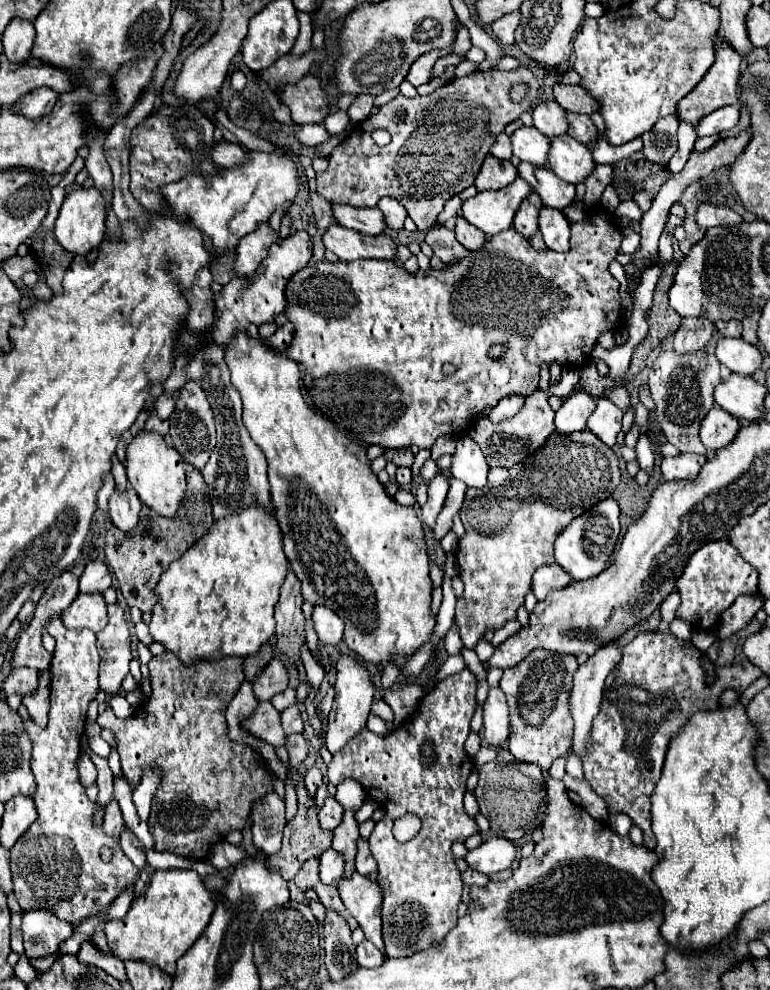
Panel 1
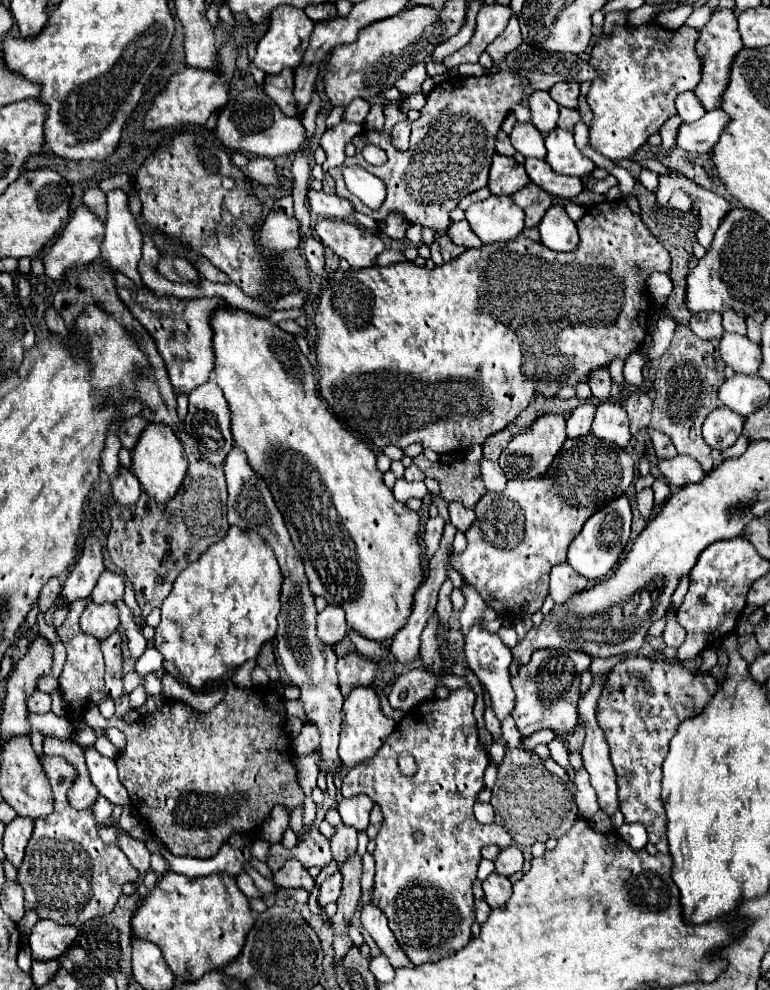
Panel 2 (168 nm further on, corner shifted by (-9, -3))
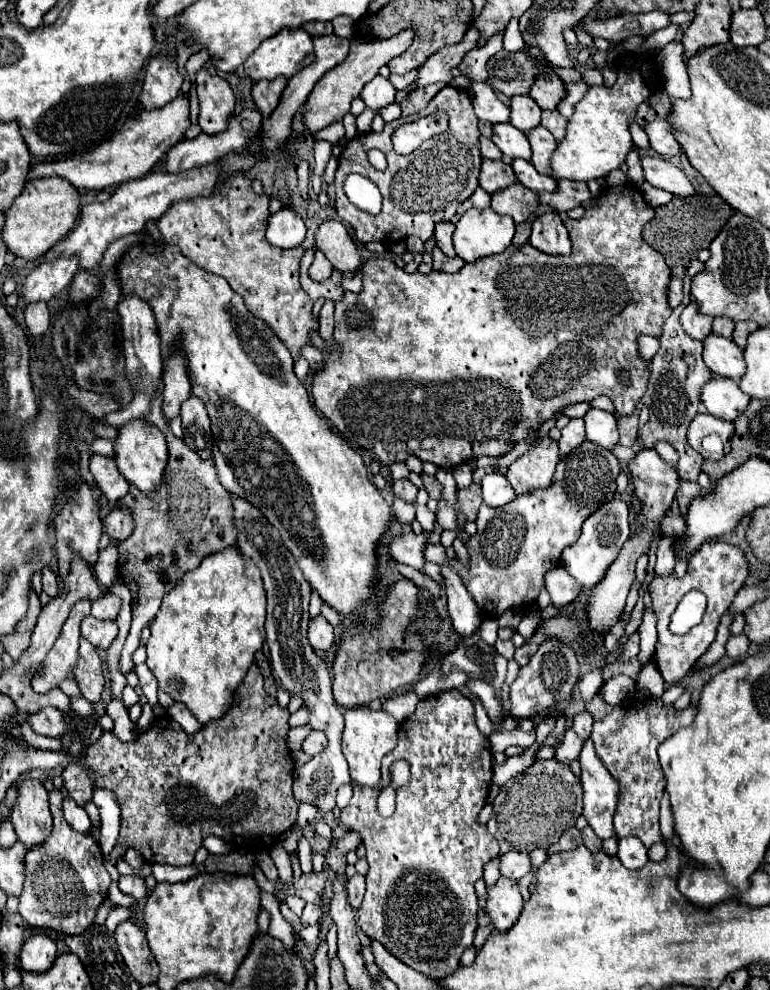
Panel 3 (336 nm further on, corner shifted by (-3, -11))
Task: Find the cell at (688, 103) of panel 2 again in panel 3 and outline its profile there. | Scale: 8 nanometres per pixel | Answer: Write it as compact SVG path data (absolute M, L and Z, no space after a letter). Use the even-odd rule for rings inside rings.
M669 42L661 50L661 72L665 76L665 90L669 94L669 100L687 100L691 96L689 88L689 74L687 64L683 60L683 42Z

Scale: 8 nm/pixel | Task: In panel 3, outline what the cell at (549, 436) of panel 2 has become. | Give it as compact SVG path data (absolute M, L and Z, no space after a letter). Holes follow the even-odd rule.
M549 436L533 444L521 454L505 472L515 494L527 494L537 488L547 488L553 480L555 466L559 460L557 442Z

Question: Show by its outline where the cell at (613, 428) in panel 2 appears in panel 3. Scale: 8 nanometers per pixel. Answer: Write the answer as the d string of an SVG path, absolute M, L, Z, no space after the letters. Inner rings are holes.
M591 408L585 414L585 428L587 428L587 440L593 444L599 444L607 450L613 450L615 444L619 444L619 432L617 432L617 418L605 410Z

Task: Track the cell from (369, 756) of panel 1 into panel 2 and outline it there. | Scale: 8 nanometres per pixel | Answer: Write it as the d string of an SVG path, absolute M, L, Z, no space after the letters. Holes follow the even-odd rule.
M471 686L449 692L445 700L429 698L417 704L403 716L403 720L397 724L397 730L391 734L391 740L383 744L377 756L367 760L367 764L349 770L341 784L343 798L365 794L381 806L383 822L375 838L375 886L371 904L387 916L389 928L395 934L399 946L417 966L425 962L437 962L467 946L471 940L471 924L475 922L475 896L471 886L477 878L481 850L489 844L499 848L507 848L511 844L511 836L505 828L499 824L481 824L473 816L473 804L477 802L477 794L485 788L483 772L489 764L487 750L479 742L473 704L475 692ZM401 752L409 752L417 760L417 774L413 778L405 778L399 772L397 758ZM415 832L421 832L419 840L413 838Z

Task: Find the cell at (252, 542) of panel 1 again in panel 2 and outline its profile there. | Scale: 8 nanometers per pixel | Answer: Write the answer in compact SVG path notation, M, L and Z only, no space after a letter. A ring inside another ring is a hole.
M231 526L219 544L207 548L203 556L177 576L173 590L161 604L161 622L155 628L155 648L167 662L175 664L181 680L193 692L205 692L207 686L225 672L239 668L247 660L255 660L261 646L273 640L279 614L279 584L281 572L271 548L267 548L255 532L243 532L241 528Z

